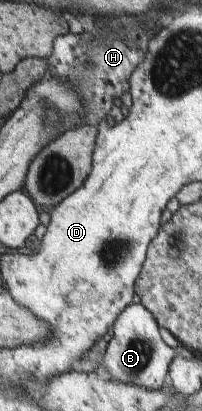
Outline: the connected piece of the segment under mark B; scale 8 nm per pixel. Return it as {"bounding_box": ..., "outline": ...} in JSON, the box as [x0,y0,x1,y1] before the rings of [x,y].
{"bounding_box":[103,303,175,389],"outline":[[[133,303],[125,307],[120,318],[112,326],[114,335],[108,343],[103,363],[111,379],[122,383],[131,383],[148,389],[158,389],[167,374],[167,366],[171,366],[175,358],[175,350],[171,350],[159,336],[155,317],[141,303]]]}

